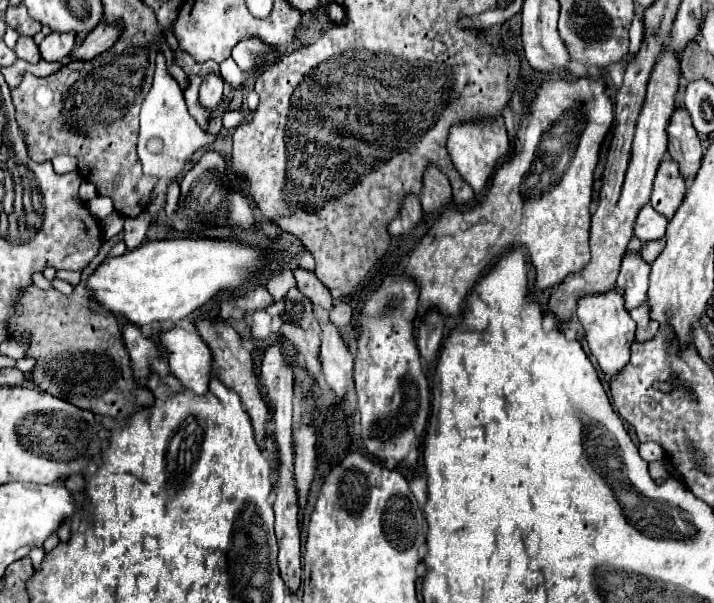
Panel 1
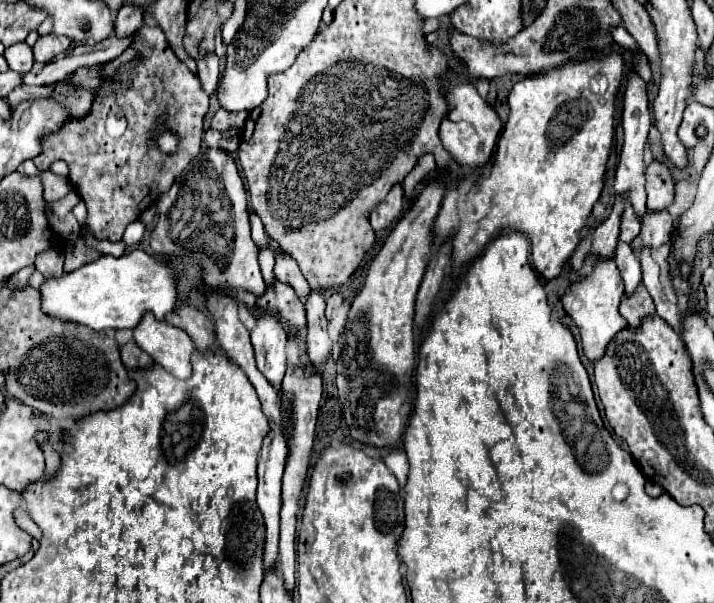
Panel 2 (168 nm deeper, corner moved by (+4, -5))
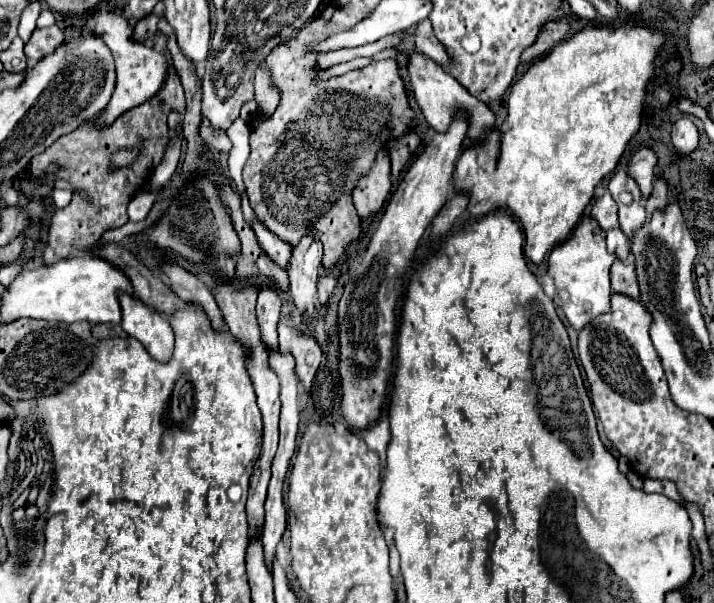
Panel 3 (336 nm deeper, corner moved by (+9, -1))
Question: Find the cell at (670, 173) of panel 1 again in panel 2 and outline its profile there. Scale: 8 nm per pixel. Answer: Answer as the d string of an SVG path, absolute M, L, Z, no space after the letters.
M654 159L646 167L646 191L648 211L662 211L674 201L674 181L666 163Z

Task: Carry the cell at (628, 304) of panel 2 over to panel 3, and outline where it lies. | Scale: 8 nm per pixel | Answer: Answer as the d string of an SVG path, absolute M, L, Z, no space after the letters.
M615 259L613 267L611 267L611 289L613 289L613 293L621 293L627 297L639 299L639 295L641 295L639 281L635 275L635 265L631 261L623 263L623 261Z

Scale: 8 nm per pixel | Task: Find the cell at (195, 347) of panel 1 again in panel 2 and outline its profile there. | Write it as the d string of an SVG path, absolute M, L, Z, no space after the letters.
M148 313L134 327L134 341L174 377L188 379L192 375L190 355L194 351L194 343L182 329L166 321L158 321Z

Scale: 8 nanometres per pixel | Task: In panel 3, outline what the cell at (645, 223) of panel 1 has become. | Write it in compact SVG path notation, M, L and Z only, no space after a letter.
M605 191L603 195L599 195L595 199L595 205L591 209L591 215L597 219L597 223L601 225L603 231L609 231L609 229L619 227L617 207L615 207L615 201L613 201L613 197L611 197L609 191Z

